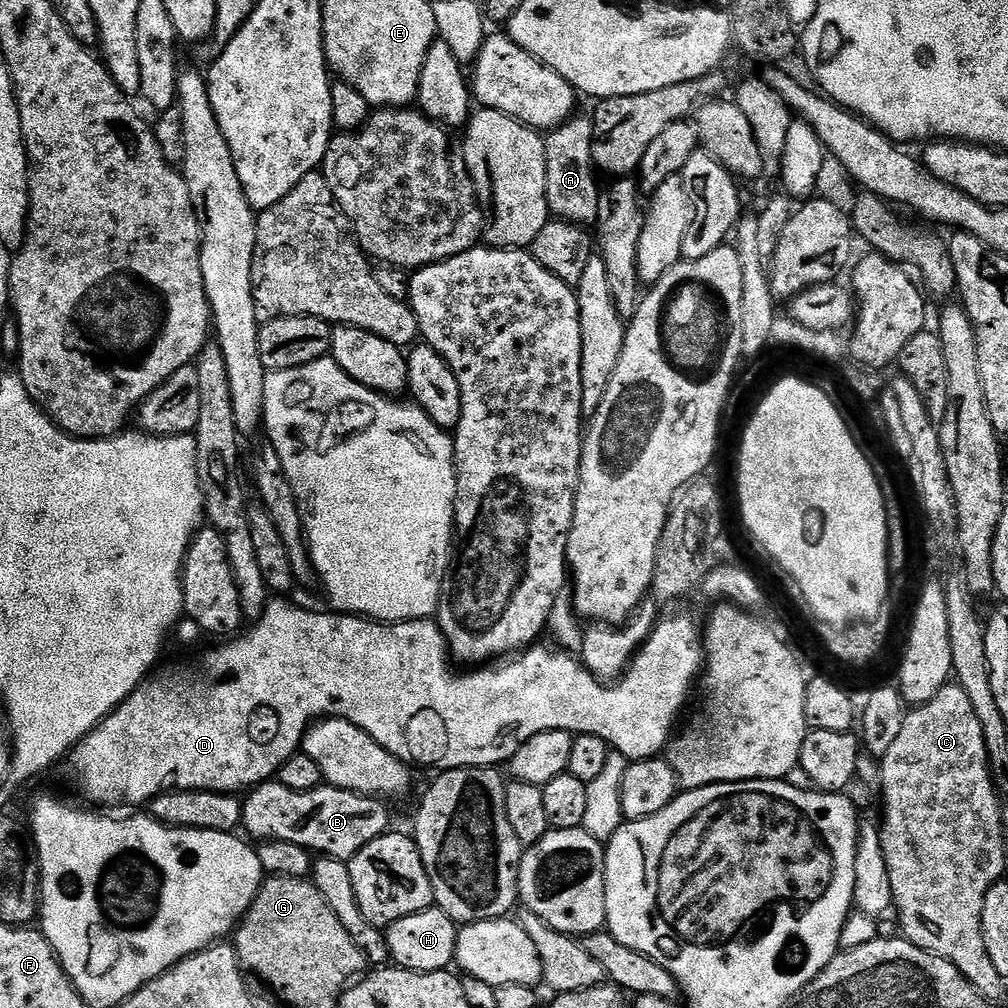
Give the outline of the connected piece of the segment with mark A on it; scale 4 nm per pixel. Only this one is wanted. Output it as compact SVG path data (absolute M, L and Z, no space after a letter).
M581 114L573 115L562 126L551 129L544 136L544 149L546 150L546 198L548 199L548 211L555 219L569 220L571 224L581 226L595 225L598 218L598 198L602 191L601 185L596 185L598 169L592 163L592 125L593 121L588 120Z

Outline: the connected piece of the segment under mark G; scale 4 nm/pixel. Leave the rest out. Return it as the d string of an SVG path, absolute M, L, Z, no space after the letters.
M269 875L264 883L260 885L254 902L244 914L235 929L234 947L236 957L240 959L241 969L251 974L255 968L262 968L262 954L274 954L274 970L280 970L280 982L286 982L288 986L296 984L310 984L310 978L322 978L328 974L328 968L350 968L348 970L348 981L352 982L365 971L366 961L364 955L354 946L350 934L342 927L342 922L334 918L334 910L326 906L326 898L312 883L311 879L290 878L289 876Z

